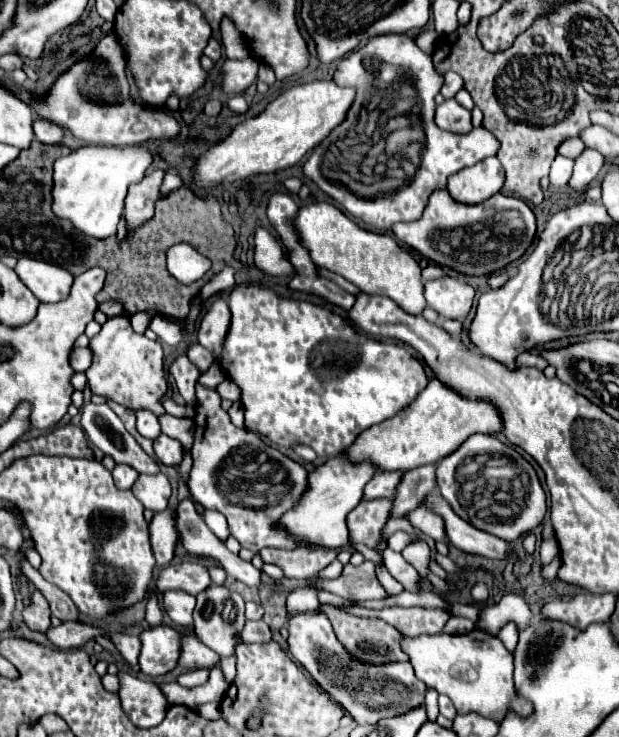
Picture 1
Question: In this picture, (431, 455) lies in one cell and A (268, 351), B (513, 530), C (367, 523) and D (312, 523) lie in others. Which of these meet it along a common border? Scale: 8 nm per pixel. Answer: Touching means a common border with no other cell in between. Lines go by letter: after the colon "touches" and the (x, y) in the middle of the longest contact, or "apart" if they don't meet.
A: touches (387, 419)
B: touches (462, 444)
C: apart
D: touches (358, 463)

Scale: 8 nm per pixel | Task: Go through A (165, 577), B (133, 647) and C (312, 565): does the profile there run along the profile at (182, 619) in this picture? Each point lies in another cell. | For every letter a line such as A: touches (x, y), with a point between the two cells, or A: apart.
A: touches (181, 590)
B: apart
C: apart

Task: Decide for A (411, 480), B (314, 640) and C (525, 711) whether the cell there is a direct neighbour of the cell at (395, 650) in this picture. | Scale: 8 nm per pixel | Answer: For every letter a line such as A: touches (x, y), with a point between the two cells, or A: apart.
A: apart
B: touches (348, 652)
C: touches (404, 650)

